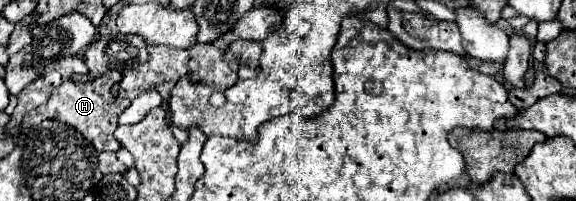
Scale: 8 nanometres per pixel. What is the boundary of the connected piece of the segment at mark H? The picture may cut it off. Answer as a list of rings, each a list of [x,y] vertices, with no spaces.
[[[112,69],[110,73],[106,73],[98,79],[86,81],[86,83],[74,83],[74,81],[62,83],[52,93],[48,103],[44,103],[44,107],[38,107],[36,111],[30,111],[24,117],[22,127],[32,127],[32,125],[38,125],[46,119],[58,119],[62,123],[68,123],[76,131],[80,131],[86,139],[90,139],[90,143],[96,147],[96,151],[114,151],[116,153],[120,149],[120,143],[114,139],[114,131],[118,127],[118,117],[130,105],[130,99],[120,97],[120,95],[112,95],[112,87],[116,83],[120,83],[120,79],[122,79],[120,71]]]

